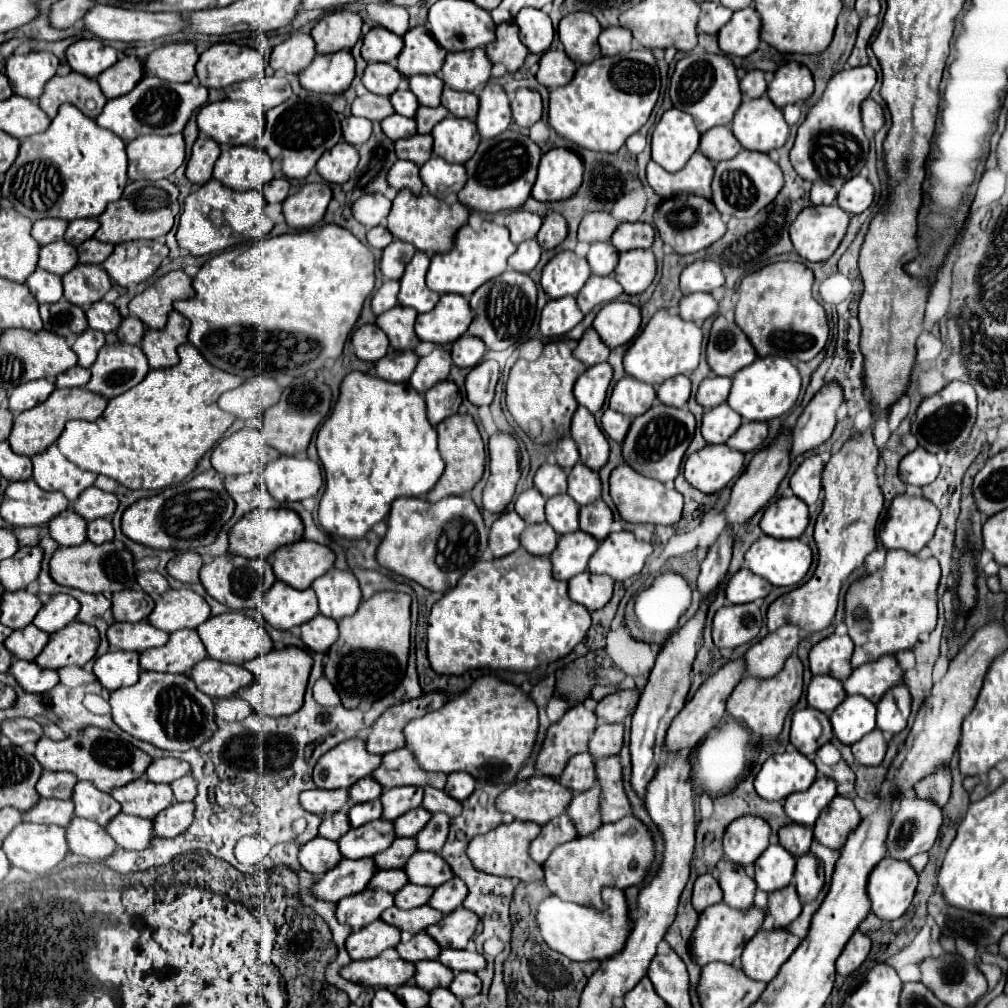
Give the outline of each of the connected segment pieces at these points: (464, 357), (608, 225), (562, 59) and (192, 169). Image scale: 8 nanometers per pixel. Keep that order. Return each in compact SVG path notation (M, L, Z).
M462 335L456 343L452 343L452 361L458 367L474 367L482 361L486 353L486 345L472 335Z
M608 211L586 213L578 229L578 241L588 241L588 243L610 241L616 227L618 227L618 221Z
M546 51L540 59L540 69L536 73L536 79L540 85L554 89L566 85L574 77L576 65L564 51Z
M200 133L192 147L192 155L186 167L186 177L196 185L206 183L212 177L212 167L218 157L220 157L220 145L208 135Z

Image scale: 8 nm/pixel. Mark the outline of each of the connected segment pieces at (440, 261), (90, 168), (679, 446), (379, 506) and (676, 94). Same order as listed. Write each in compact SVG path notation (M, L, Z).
M484 221L480 231L474 231L470 225L464 225L456 233L456 245L448 253L440 253L432 257L426 285L428 289L444 295L444 293L458 293L462 297L470 297L480 285L486 281L502 275L506 271L508 257L516 251L516 245L510 241L508 229L500 227L492 221Z
M64 103L60 105L58 115L52 119L50 127L44 133L32 135L22 141L16 161L6 171L6 179L2 183L2 197L6 197L18 213L32 221L42 217L58 217L64 221L84 217L96 219L108 203L118 201L118 197L122 197L122 191L128 183L126 167L128 161L124 141L116 137L112 131L106 131L100 125L96 125L94 119L80 113L80 109L76 109L74 105Z
M656 403L644 415L632 421L630 431L622 443L624 461L644 477L656 479L660 483L674 481L680 471L682 457L694 437L694 429L696 429L696 419L688 409L676 409Z
M352 371L342 379L340 397L316 435L316 447L326 473L326 491L320 501L318 521L334 537L360 539L372 525L382 521L390 503L398 497L424 497L444 473L444 461L436 443L436 429L426 419L426 403L408 383L388 383L362 371Z
M698 53L686 55L676 63L674 75L670 79L670 99L676 109L686 111L694 117L700 133L716 125L730 125L736 109L740 107L740 87L736 67L726 55Z

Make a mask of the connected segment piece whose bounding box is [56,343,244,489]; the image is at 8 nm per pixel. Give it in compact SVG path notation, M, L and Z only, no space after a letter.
M184 343L178 355L178 365L152 369L142 383L110 399L100 419L92 423L82 419L68 421L56 441L64 457L92 473L112 477L128 489L164 489L186 479L202 455L236 421L216 401L222 393L242 385L244 379L208 365L190 343Z

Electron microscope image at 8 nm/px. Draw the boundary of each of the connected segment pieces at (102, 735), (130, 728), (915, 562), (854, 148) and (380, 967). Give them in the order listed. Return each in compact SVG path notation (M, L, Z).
M86 727L80 737L70 735L64 741L52 741L48 737L42 737L36 747L36 759L40 761L44 771L74 773L80 781L92 781L104 793L112 793L116 787L124 787L134 779L140 779L152 763L152 757L138 747L120 739L116 733L98 727Z
M142 671L136 685L120 687L110 693L110 705L112 719L120 729L166 751L188 751L200 747L218 729L212 699L198 691L188 675Z
M888 551L886 561L874 573L854 581L846 593L844 603L844 623L848 627L848 635L854 641L852 667L860 667L868 661L876 661L882 655L894 655L902 649L912 649L922 631L934 631L936 627L936 587L940 581L940 565L934 557L918 559L912 553L904 551Z
M870 65L842 69L828 81L824 95L814 107L810 107L808 117L798 127L798 137L790 151L792 167L800 177L808 181L820 179L834 189L840 189L846 181L860 173L868 157L868 139L862 129L860 103L870 95L874 85L876 71Z
M376 957L376 959L368 959L368 961L352 961L350 965L346 965L340 975L348 981L360 983L360 985L368 985L368 987L400 987L406 985L408 981L412 981L416 973L414 963L408 961L388 961L384 957Z

